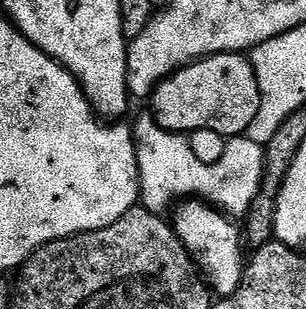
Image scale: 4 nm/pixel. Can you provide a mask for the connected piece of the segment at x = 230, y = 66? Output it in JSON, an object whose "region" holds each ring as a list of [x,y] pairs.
{"region":[[[243,53],[216,54],[212,58],[199,58],[174,71],[168,78],[163,78],[150,95],[150,113],[158,125],[167,130],[175,130],[177,134],[187,135],[194,130],[210,128],[229,139],[247,135],[250,124],[254,124],[254,116],[258,116],[261,97],[262,83],[258,80],[251,57]]]}

